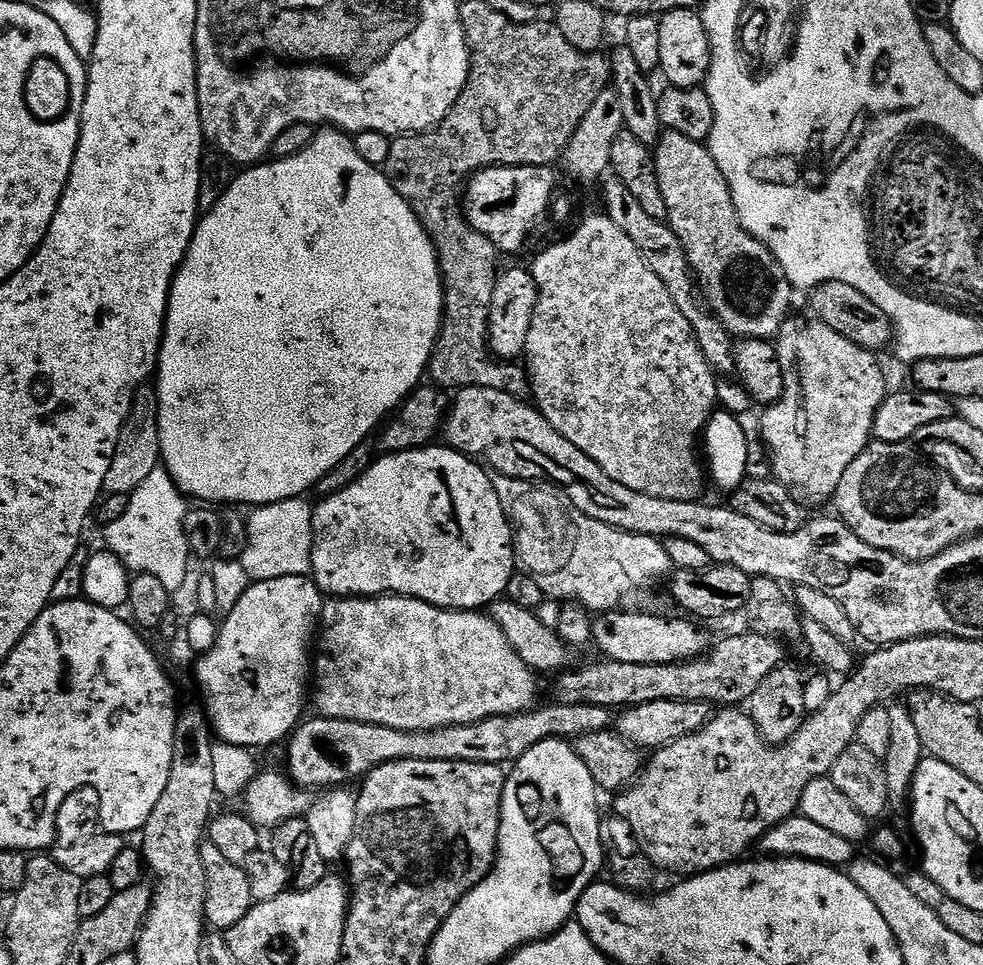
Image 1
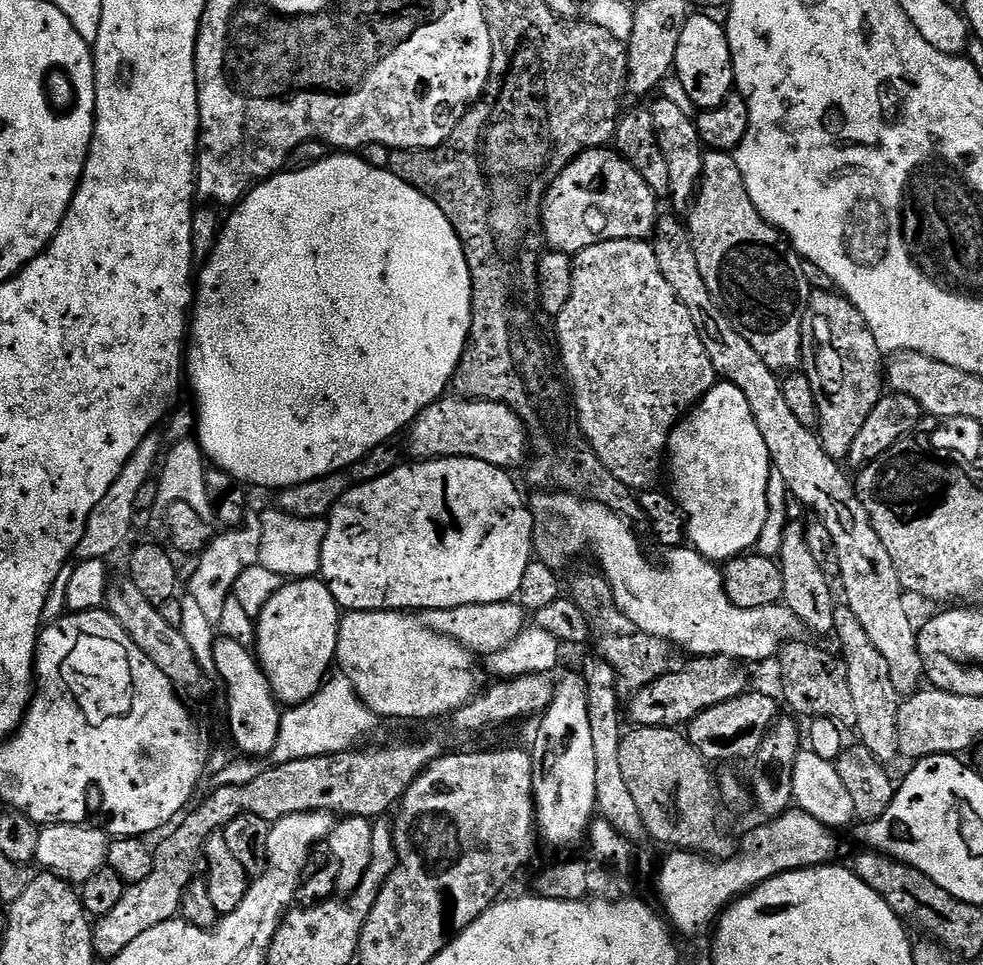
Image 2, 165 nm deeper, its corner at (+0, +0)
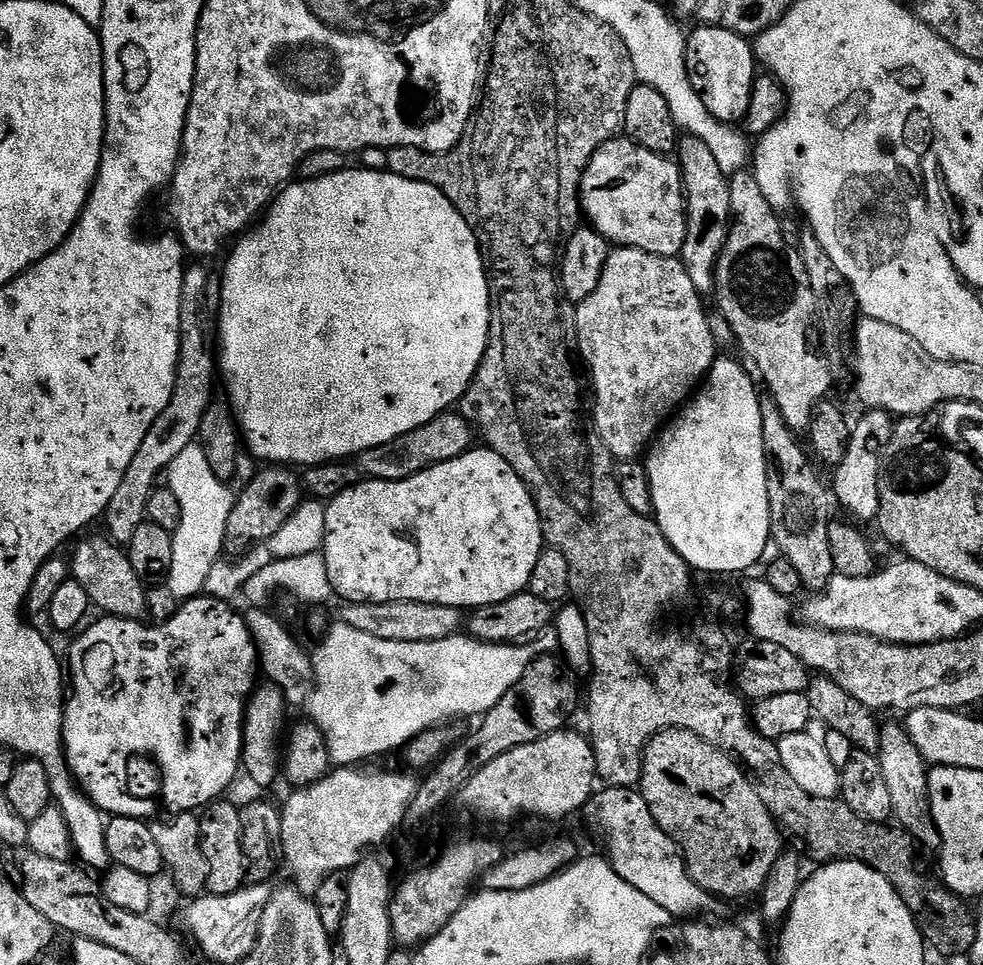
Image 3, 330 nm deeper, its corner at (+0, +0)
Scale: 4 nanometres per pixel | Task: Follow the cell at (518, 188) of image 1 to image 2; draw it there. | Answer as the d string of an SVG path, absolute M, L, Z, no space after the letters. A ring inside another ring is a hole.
M611 147L589 148L576 156L543 193L540 223L553 252L575 254L598 242L642 240L651 237L658 219L658 198L642 182L642 174Z

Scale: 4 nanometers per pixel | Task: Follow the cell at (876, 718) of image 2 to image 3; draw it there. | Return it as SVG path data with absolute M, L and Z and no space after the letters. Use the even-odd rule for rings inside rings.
M899 723L884 724L880 729L878 749L882 778L886 781L886 791L890 793L892 820L903 828L917 845L935 849L940 843L940 832L932 820L932 807L928 801L929 765L925 764L918 746L910 742L910 736Z

